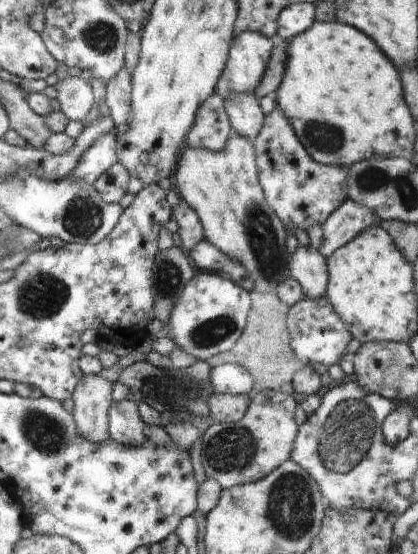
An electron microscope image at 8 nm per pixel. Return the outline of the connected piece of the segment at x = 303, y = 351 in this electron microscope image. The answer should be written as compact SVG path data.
M327 297L318 298L318 300L310 300L303 298L288 309L286 315L286 326L292 340L290 346L293 351L294 359L305 363L305 365L316 366L332 366L337 364L338 360L342 360L346 355L346 348L352 340L352 334L348 330L348 326L342 322L342 318L334 312L334 307L330 304Z

